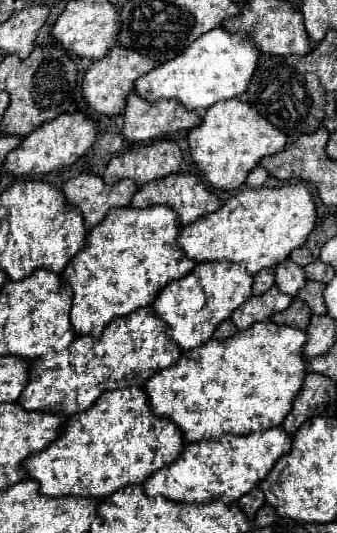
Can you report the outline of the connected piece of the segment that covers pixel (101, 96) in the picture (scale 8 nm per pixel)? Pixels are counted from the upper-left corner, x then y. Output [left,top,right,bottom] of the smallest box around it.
[82,47,156,115]

